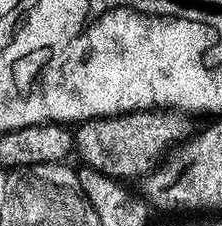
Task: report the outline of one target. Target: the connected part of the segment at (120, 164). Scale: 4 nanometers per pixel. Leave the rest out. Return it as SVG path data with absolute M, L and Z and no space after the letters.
M152 110L149 112L122 112L119 116L99 116L95 120L82 121L74 129L75 147L74 151L79 152L83 159L82 163L93 170L101 170L101 174L109 174L117 180L126 181L127 176L142 178L159 167L161 161L176 146L183 143L192 135L192 117L190 115L174 110Z

